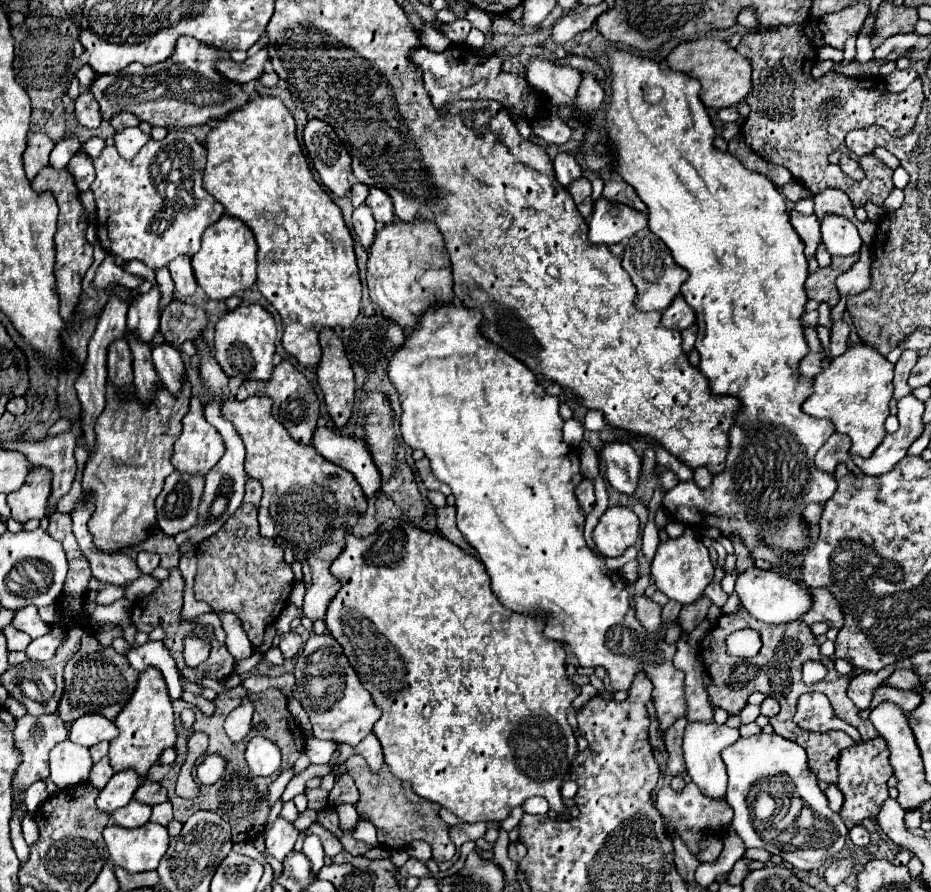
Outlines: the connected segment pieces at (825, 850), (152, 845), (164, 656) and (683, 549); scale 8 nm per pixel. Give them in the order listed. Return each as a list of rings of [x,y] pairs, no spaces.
[[[761,732],[739,738],[721,752],[721,758],[729,774],[725,798],[735,812],[731,828],[747,848],[763,848],[799,870],[815,870],[843,850],[849,830],[843,818],[829,808],[799,744]]]
[[[153,822],[135,830],[113,824],[103,830],[103,838],[113,864],[129,872],[155,870],[169,848],[167,828]]]
[[[149,640],[149,642],[141,644],[141,646],[131,646],[127,650],[127,660],[135,670],[143,670],[147,666],[159,668],[163,672],[163,676],[165,676],[169,696],[173,700],[177,700],[181,696],[181,684],[179,684],[175,660],[173,660],[173,656],[169,654],[169,650],[165,648],[163,642]]]
[[[687,526],[679,538],[661,542],[657,546],[657,552],[651,562],[651,576],[655,580],[657,590],[667,594],[667,598],[677,600],[679,604],[691,604],[703,594],[707,584],[713,580],[713,562],[709,550],[697,540],[695,532]]]

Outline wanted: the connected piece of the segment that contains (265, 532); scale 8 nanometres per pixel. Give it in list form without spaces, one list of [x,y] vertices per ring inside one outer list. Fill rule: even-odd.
[[[251,396],[241,402],[227,400],[223,402],[223,416],[233,422],[245,442],[245,472],[263,484],[263,498],[259,504],[261,536],[279,536],[285,546],[291,548],[295,560],[303,566],[303,614],[317,620],[325,616],[327,604],[339,592],[339,580],[331,576],[329,566],[345,548],[349,526],[345,526],[343,520],[349,512],[363,516],[367,498],[351,472],[319,456],[311,444],[295,442],[283,424],[271,416],[271,404],[267,396]]]

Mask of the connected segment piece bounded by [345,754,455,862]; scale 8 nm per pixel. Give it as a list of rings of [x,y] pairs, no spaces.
[[[354,754],[345,762],[347,772],[359,788],[359,802],[355,804],[359,816],[373,822],[377,828],[379,844],[391,850],[401,850],[413,840],[425,840],[433,848],[433,858],[437,862],[451,860],[455,856],[455,844],[449,840],[449,826],[439,818],[439,804],[423,800],[411,792],[411,788],[403,788],[395,776],[391,776],[389,768],[383,766],[379,774],[373,774],[361,754]]]

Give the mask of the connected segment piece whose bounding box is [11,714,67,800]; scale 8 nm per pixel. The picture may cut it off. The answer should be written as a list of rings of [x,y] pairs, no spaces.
[[[51,714],[51,716],[21,716],[17,718],[15,722],[15,746],[21,750],[21,764],[15,772],[15,778],[13,778],[13,796],[15,800],[37,780],[47,780],[49,778],[49,764],[47,764],[47,756],[51,752],[51,748],[59,742],[63,742],[67,738],[67,728],[65,728],[65,722],[57,716],[57,714]]]

